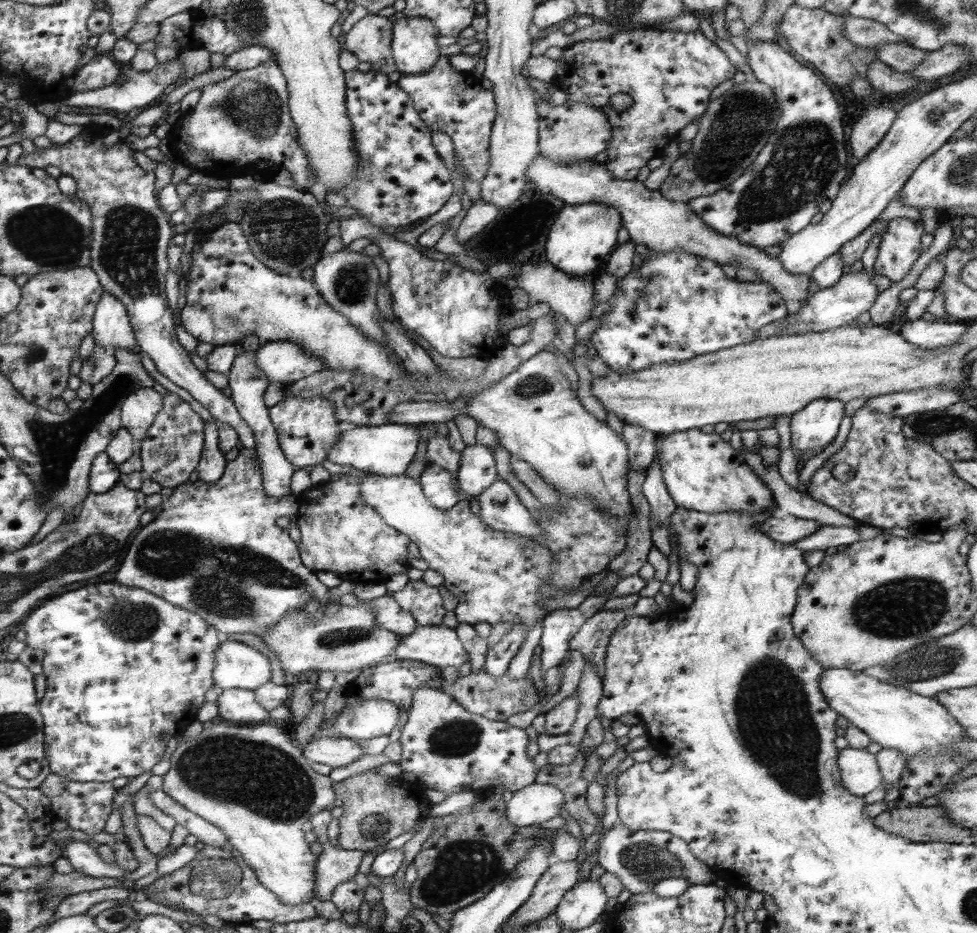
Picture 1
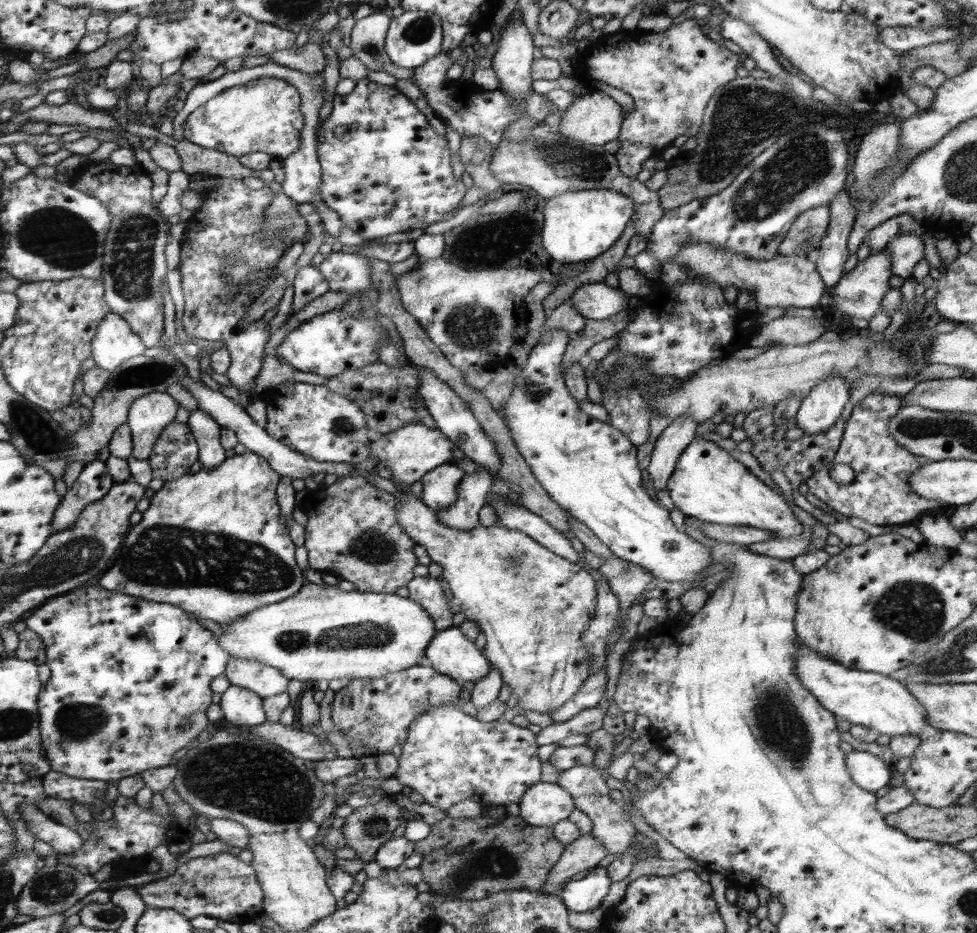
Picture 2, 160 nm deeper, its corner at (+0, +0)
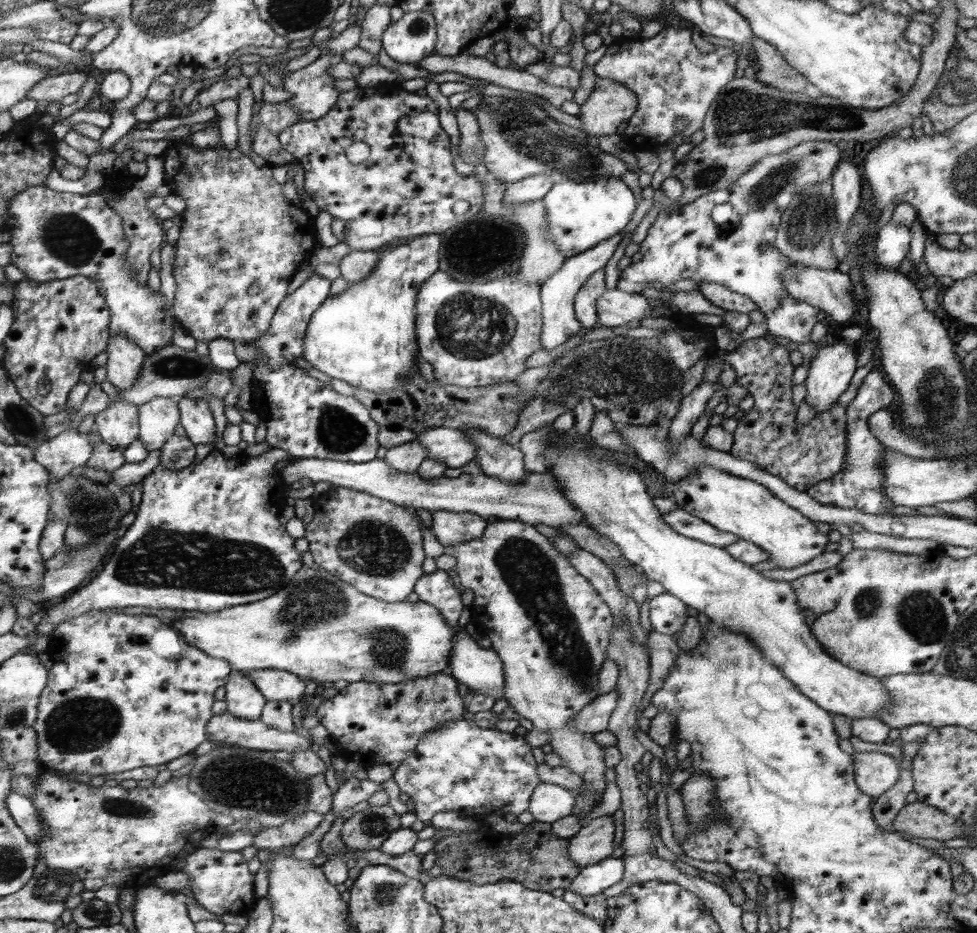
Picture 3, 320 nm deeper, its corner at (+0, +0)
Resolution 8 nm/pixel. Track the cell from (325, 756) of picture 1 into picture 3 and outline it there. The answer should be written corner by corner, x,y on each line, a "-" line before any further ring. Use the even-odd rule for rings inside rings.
228,712
214,715
208,724
208,733
217,745
232,745
250,750
276,751
310,749
312,743
294,731
280,732
270,728
265,721
246,720

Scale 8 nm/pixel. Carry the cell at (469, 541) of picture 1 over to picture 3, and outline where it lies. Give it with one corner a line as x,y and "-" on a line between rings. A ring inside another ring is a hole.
489,519
486,531
476,540
460,543
454,547
448,547
444,549
444,554
452,554
456,558
456,567
454,567
455,577
457,579
457,585
462,591
471,590
474,593
474,601
471,605
471,610
478,613
478,622
480,626
484,626
486,630
486,636
492,642
491,649
498,653
498,656
502,659
502,668
504,668
504,685
505,685
505,699
510,707
512,707
517,714
527,718
532,722
533,728
542,732
547,732
550,735
549,744
552,746
552,750
561,758
561,765
564,768
568,768
570,772
575,772
583,780
583,784
587,786
585,791
574,794
576,799
575,810
573,816
582,820
584,815
588,811
592,811
595,808
595,802
593,796
602,796
606,790
606,778
604,773
607,770
606,762
604,762
604,749
600,746
592,733
583,733
576,730
573,724
570,722
590,701
594,700
599,692
596,690
598,687
598,672
600,667
607,659
607,648
609,645
609,636
611,628
614,625
614,618
612,617
612,611
610,607
602,601
598,592
594,590
594,587
590,585
590,582
581,576
572,564
562,558
552,542
549,541
544,534
541,534
536,530
535,525
529,525
528,523
519,520
504,520
504,519

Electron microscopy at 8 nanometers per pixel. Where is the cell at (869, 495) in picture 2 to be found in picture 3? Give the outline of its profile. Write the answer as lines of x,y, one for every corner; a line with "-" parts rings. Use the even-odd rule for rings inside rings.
871,370
858,388
856,397
845,407
847,420
847,451
845,468
838,474
821,480
806,490
806,492
819,503
833,507
855,508
859,511
869,512
871,515
890,515
890,506
893,502
883,493
883,448
885,447
870,432
868,419
871,414
884,410
894,402
897,392
878,371

